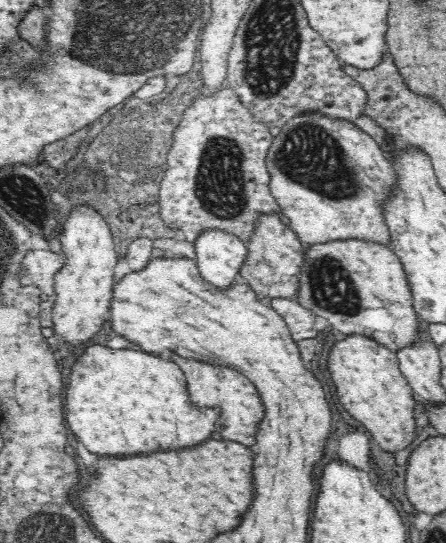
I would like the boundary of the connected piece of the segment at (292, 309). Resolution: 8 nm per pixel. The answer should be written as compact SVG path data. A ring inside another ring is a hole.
M295 298L272 299L271 306L285 321L295 341L314 338L320 334L315 329L315 319L317 316L311 310L303 308Z

